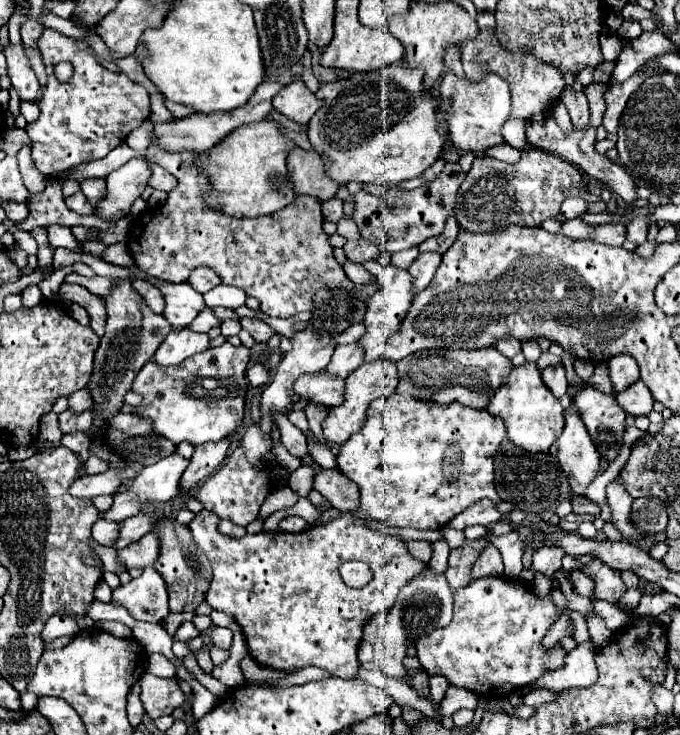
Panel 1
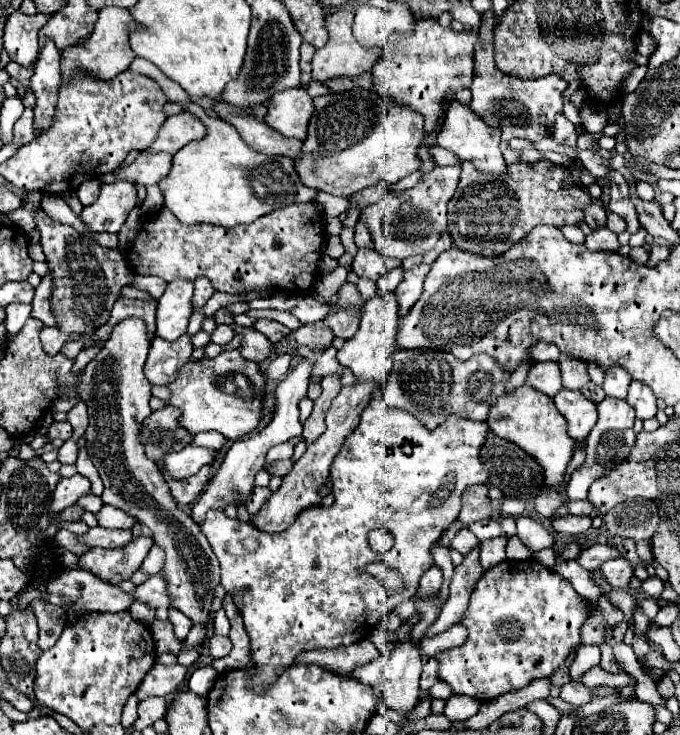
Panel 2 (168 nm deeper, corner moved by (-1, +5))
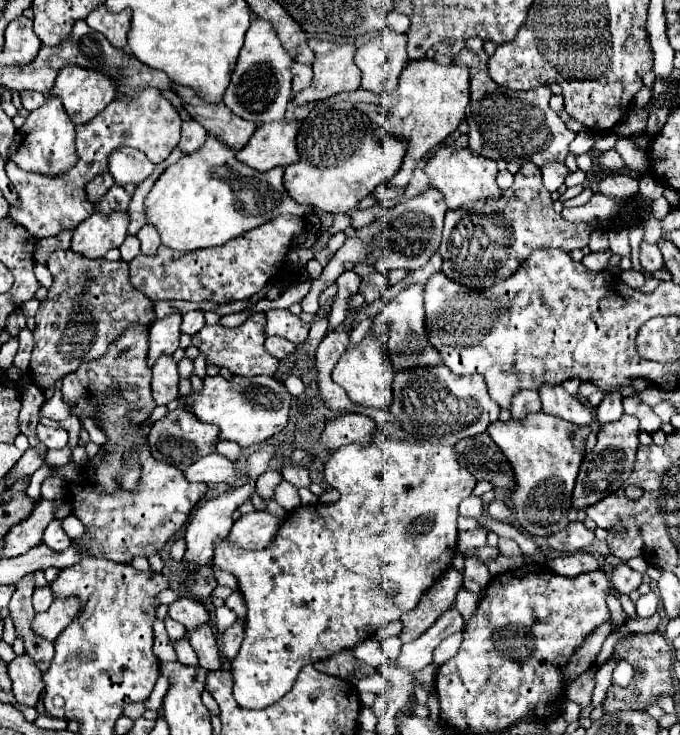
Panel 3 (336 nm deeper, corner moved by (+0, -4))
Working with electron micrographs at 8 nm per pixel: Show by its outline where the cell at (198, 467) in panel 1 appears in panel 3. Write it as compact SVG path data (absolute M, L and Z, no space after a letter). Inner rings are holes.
M149 446L141 450L141 486L137 486L137 494L129 498L129 494L105 494L97 490L97 486L77 486L77 482L69 484L69 492L73 498L89 498L93 506L77 506L79 520L89 528L85 538L73 542L89 542L89 550L93 556L107 558L113 562L131 562L135 556L149 556L163 550L165 542L187 522L195 504L207 494L207 484L187 482L183 472L171 464L155 462L149 454Z

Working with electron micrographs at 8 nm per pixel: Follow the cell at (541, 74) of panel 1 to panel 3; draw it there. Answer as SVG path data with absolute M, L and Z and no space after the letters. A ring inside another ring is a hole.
M463 48L455 62L467 64L471 68L471 94L470 103L465 115L469 124L469 148L477 150L479 154L485 154L493 160L515 160L515 162L533 162L537 166L543 166L545 162L563 162L569 154L569 144L575 138L575 132L571 132L565 122L551 110L549 98L553 92L547 86L539 86L525 92L515 90L501 90L491 78L487 70L487 54L485 52L473 52L469 48Z

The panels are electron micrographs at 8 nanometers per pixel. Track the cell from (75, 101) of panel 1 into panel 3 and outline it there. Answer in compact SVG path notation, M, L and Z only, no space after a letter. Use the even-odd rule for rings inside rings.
M143 88L137 92L137 96L131 96L131 98L123 96L119 100L113 100L93 120L75 126L77 162L65 174L57 174L57 176L35 174L7 160L7 166L5 166L7 176L21 200L21 206L11 208L9 216L21 226L25 226L29 234L33 234L35 238L55 236L65 228L75 228L79 222L85 220L89 212L95 210L93 204L85 200L87 182L91 182L95 176L109 170L109 156L115 150L125 146L137 148L151 162L159 164L177 146L179 132L181 132L181 118L177 110L171 106L171 102L161 94L159 88Z

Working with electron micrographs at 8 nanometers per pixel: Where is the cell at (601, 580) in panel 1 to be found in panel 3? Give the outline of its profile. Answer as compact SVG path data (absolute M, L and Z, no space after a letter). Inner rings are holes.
M621 564L615 570L611 570L611 586L619 594L631 594L633 590L637 590L641 586L641 578L643 576L631 570L627 564Z

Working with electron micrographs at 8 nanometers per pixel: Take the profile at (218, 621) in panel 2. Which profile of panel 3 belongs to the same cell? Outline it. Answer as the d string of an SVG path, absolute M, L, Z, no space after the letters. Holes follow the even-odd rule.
M221 606L215 610L215 624L217 624L219 632L225 632L235 620L237 620L235 612L231 612L227 606Z

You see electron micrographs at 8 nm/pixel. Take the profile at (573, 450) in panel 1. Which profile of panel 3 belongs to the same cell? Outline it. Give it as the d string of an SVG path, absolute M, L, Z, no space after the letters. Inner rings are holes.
M541 386L543 412L565 418L575 426L589 426L593 422L593 412L583 406L575 396L567 394L561 386Z

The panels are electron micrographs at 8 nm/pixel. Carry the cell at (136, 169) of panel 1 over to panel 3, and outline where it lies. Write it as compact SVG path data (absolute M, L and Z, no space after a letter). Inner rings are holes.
M95 210L75 228L71 250L87 254L87 258L103 258L107 250L121 246L127 236L127 226L127 210L113 210L113 214L101 214Z

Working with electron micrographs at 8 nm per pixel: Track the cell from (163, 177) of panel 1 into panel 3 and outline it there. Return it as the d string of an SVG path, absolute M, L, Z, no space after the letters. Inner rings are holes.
M117 150L113 158L109 158L109 172L115 178L115 184L141 184L155 170L155 164L145 158L139 150Z

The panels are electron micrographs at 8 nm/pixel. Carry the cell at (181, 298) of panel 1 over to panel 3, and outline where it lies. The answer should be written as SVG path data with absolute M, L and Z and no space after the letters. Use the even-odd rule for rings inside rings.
M173 312L161 320L155 320L149 328L149 366L163 354L173 354L179 348L181 314Z

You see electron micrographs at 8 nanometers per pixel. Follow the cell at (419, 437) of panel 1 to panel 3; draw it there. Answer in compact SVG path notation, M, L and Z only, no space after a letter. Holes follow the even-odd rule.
M395 424L375 426L369 444L351 442L335 450L325 462L323 474L339 490L339 500L327 506L317 504L313 512L305 512L305 506L293 510L265 550L241 550L227 538L215 542L211 564L237 578L249 610L245 618L245 640L237 658L231 662L233 696L239 706L271 706L287 694L303 666L341 650L351 650L387 622L413 610L423 592L451 568L459 532L457 506L477 486L477 478L457 462L455 446L411 442ZM383 578L397 582L401 594L387 598L379 590L379 580Z

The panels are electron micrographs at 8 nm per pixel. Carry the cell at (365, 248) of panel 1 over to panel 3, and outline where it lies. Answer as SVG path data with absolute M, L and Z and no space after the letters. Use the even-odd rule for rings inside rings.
M373 272L373 274L363 276L361 286L359 286L359 292L365 296L365 302L371 304L371 302L379 300L387 292L387 288L389 288L387 276L383 276L379 272Z

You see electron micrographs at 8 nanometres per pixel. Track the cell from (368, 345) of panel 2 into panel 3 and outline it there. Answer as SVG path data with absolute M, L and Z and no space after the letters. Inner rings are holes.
M367 334L357 346L349 348L339 362L333 368L333 382L337 382L341 388L345 388L345 392L349 394L349 398L357 404L363 406L373 406L373 408L383 408L389 410L391 406L391 398L393 398L393 390L391 390L391 382L393 382L393 368L385 356L385 342L377 336L377 334Z

